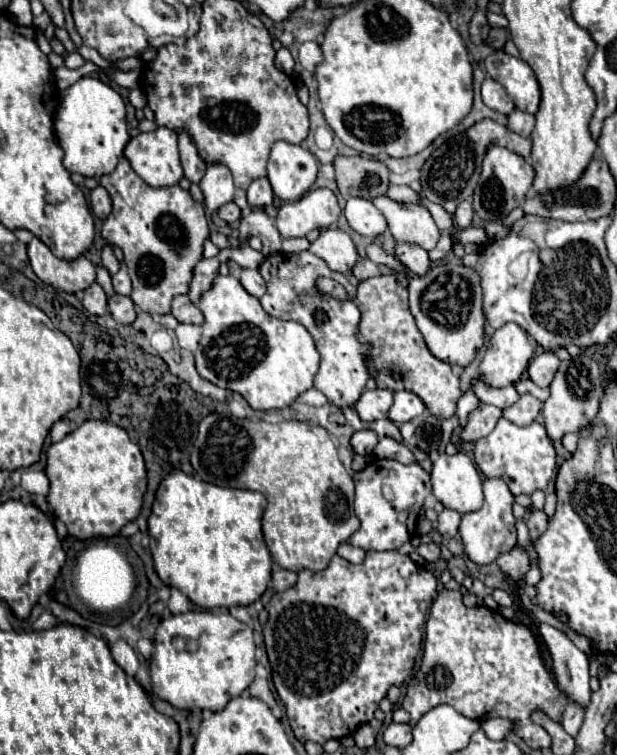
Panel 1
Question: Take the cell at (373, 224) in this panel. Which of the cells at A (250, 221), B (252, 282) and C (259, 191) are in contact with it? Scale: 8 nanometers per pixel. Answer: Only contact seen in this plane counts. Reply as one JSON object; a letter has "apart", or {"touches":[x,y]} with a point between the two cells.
{"A":"apart","B":"apart","C":"apart"}

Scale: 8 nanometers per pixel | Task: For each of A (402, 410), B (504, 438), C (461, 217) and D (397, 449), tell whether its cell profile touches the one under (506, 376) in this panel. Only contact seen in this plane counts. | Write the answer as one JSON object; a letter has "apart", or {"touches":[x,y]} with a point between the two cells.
{"A":"apart","B":"apart","C":"apart","D":"apart"}

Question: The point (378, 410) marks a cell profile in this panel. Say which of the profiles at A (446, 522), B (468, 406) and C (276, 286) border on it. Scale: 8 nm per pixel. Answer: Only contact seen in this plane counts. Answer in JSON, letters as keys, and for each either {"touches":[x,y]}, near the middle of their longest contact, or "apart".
{"A":"apart","B":"apart","C":{"touches":[359,397]}}

